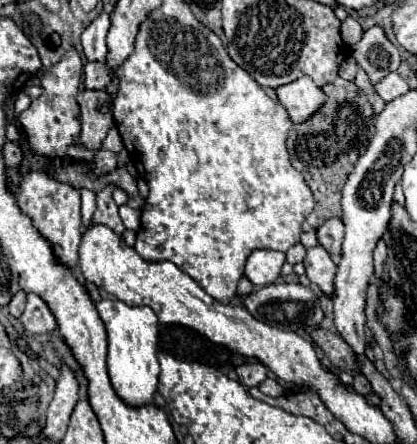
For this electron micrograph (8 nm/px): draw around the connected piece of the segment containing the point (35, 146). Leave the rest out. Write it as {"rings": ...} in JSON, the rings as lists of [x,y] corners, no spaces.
{"rings":[[[71,48],[63,60],[51,68],[49,74],[41,76],[41,86],[45,92],[31,102],[31,106],[19,114],[19,122],[23,126],[23,132],[27,136],[29,148],[37,154],[43,156],[71,156],[73,160],[85,160],[91,164],[93,172],[103,174],[111,172],[119,160],[115,152],[89,152],[85,150],[77,138],[79,138],[79,106],[77,106],[77,94],[81,86],[81,74],[83,74],[83,64],[75,48]]]}

